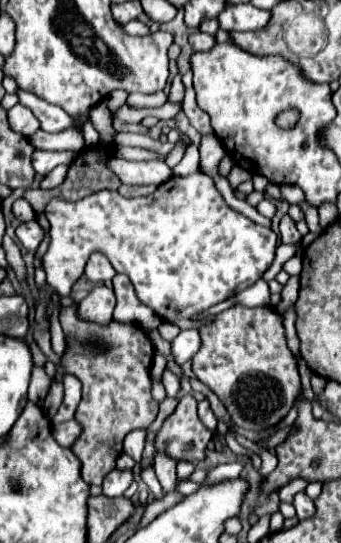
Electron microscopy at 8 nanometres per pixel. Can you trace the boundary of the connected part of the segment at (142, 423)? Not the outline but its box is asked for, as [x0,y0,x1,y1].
[56,306,158,486]

